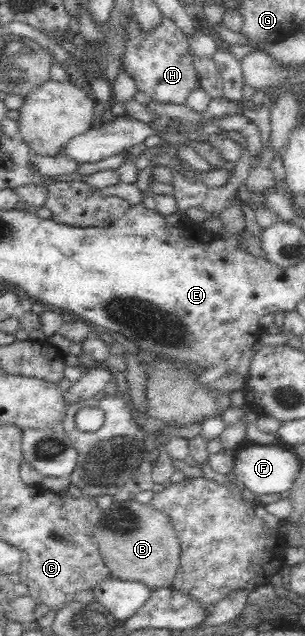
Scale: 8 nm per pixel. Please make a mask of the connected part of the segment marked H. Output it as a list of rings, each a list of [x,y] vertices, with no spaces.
[[[164,17],[151,32],[142,34],[138,22],[132,18],[127,23],[125,38],[123,70],[134,78],[137,91],[146,93],[156,102],[180,105],[186,103],[191,91],[201,88],[198,72],[188,52],[188,40],[183,30],[174,24],[174,20]]]

